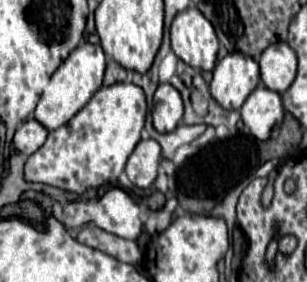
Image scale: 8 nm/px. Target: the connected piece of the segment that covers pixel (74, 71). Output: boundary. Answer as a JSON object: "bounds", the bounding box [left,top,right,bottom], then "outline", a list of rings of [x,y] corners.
{"bounds":[33,44,105,130],"outline":[[[81,44],[77,46],[71,56],[57,68],[57,72],[51,76],[47,88],[41,94],[41,100],[33,112],[35,120],[41,122],[47,130],[57,130],[59,126],[67,124],[89,100],[91,96],[101,88],[105,72],[105,54],[99,44]]]}

